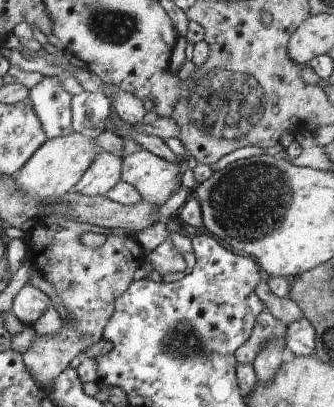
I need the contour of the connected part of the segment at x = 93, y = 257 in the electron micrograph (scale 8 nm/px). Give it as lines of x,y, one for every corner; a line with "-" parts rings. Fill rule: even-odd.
67,217
38,220
37,227
29,229
23,240
26,243
27,259
35,263
45,279
53,283
61,305
69,313
67,319
62,318
61,331
57,335
35,334
33,347
22,354
29,375
45,390
69,367
75,357
83,357
82,352
87,347
102,339
105,326
113,315
116,299
128,291
133,282
133,273
142,267
146,253
134,236
114,235
111,228
102,228
-
85,233
105,235
105,243
95,247
85,245
81,241

